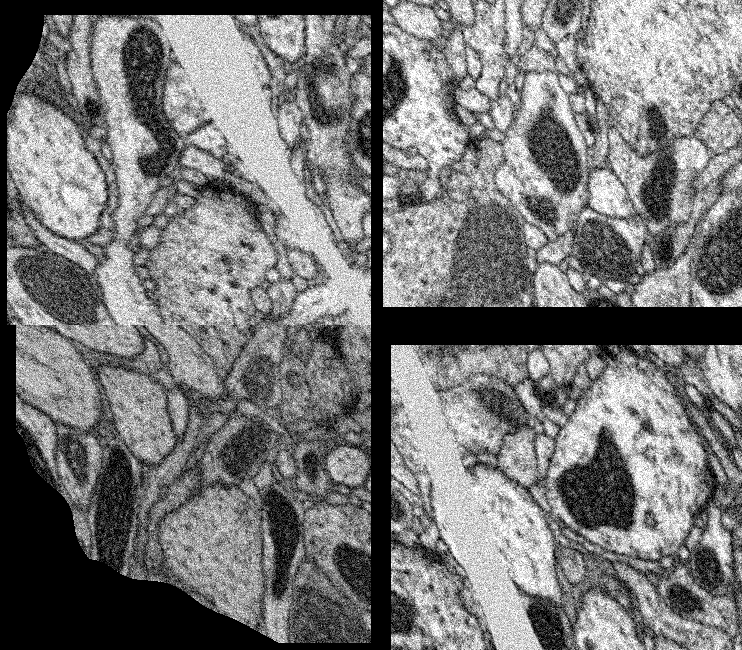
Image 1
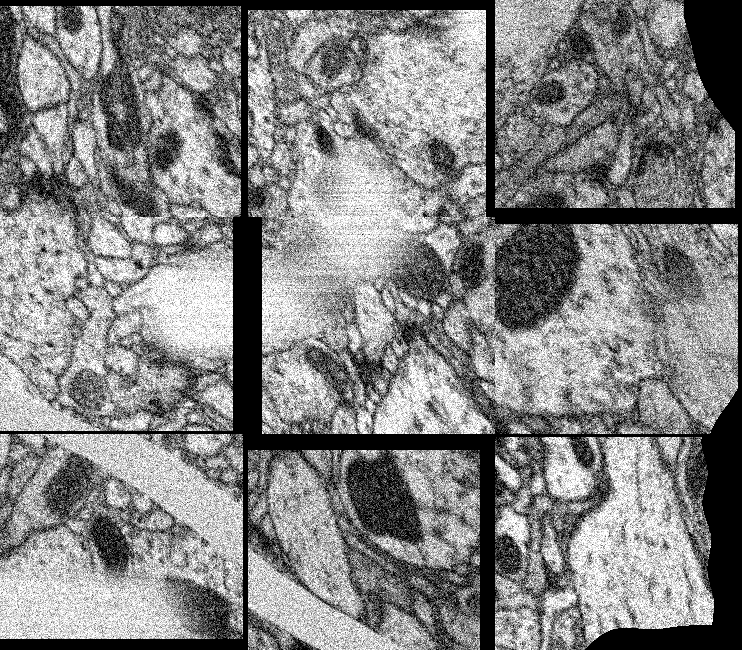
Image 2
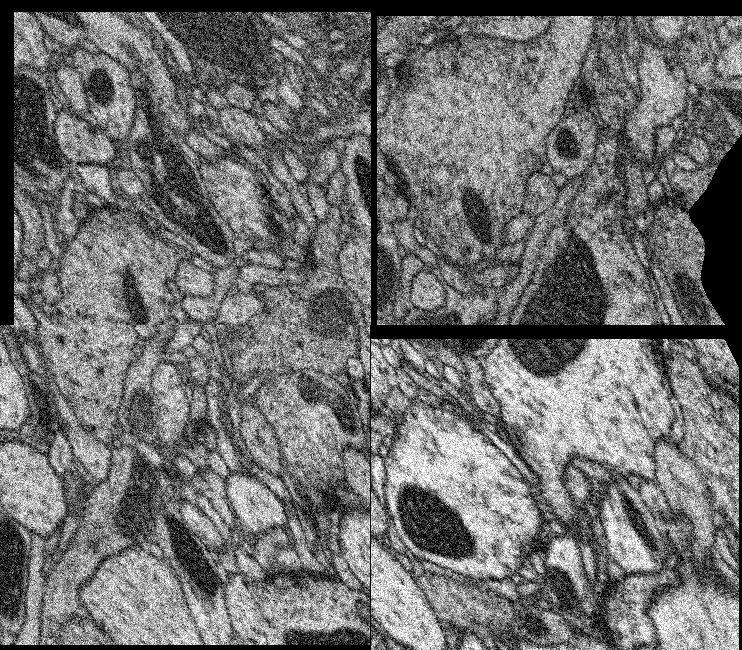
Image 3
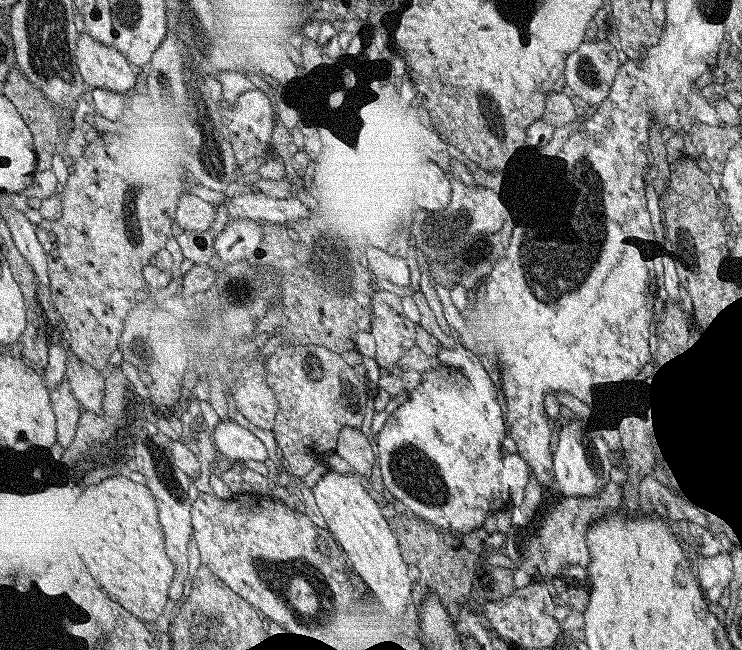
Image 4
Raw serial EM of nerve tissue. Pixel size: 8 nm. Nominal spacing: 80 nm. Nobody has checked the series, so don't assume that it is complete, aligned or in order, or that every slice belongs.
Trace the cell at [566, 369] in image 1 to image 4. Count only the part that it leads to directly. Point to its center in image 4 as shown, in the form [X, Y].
[395, 334]

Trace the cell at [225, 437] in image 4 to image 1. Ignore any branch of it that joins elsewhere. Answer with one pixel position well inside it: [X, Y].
[350, 464]

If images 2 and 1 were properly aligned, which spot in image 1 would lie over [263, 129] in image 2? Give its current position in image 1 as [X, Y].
[487, 74]

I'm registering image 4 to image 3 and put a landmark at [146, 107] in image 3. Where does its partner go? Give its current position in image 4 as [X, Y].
[178, 37]

